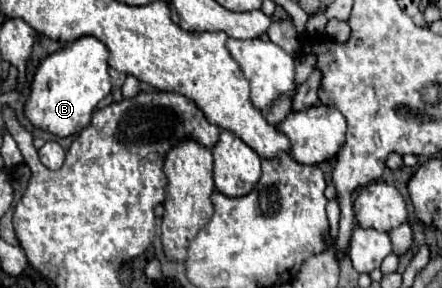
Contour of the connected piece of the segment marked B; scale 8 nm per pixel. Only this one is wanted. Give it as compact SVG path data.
M80 37L64 49L48 55L38 65L30 85L28 101L24 103L26 119L56 137L70 137L88 127L96 105L110 93L108 49L96 37Z

